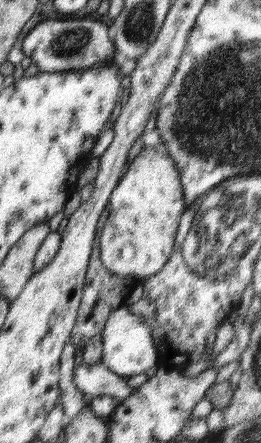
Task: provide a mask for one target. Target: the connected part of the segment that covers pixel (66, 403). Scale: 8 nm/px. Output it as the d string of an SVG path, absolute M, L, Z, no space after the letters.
M72 340L66 342L61 354L61 363L59 366L59 391L63 407L63 416L66 421L70 421L78 412L82 412L85 408L83 403L83 392L75 385L73 381L74 359L77 356L78 350Z

